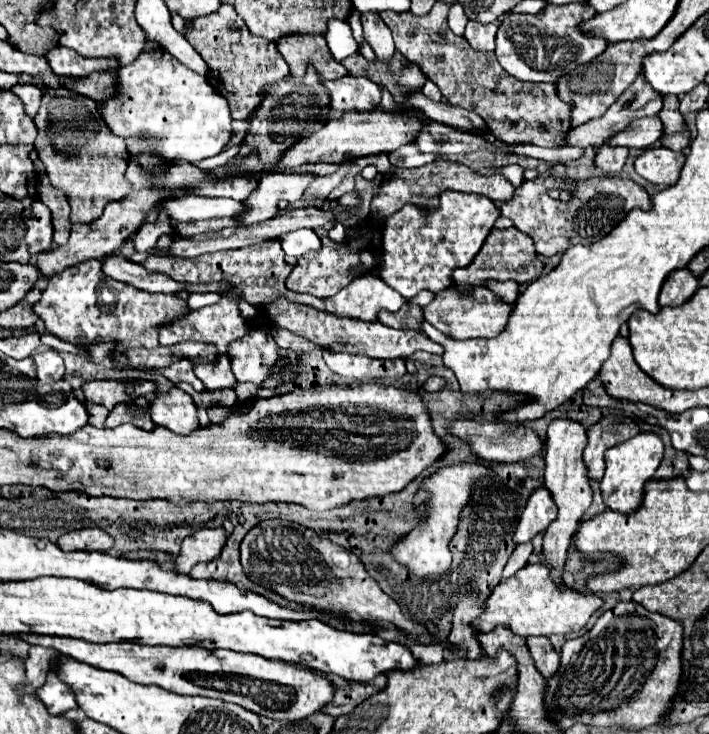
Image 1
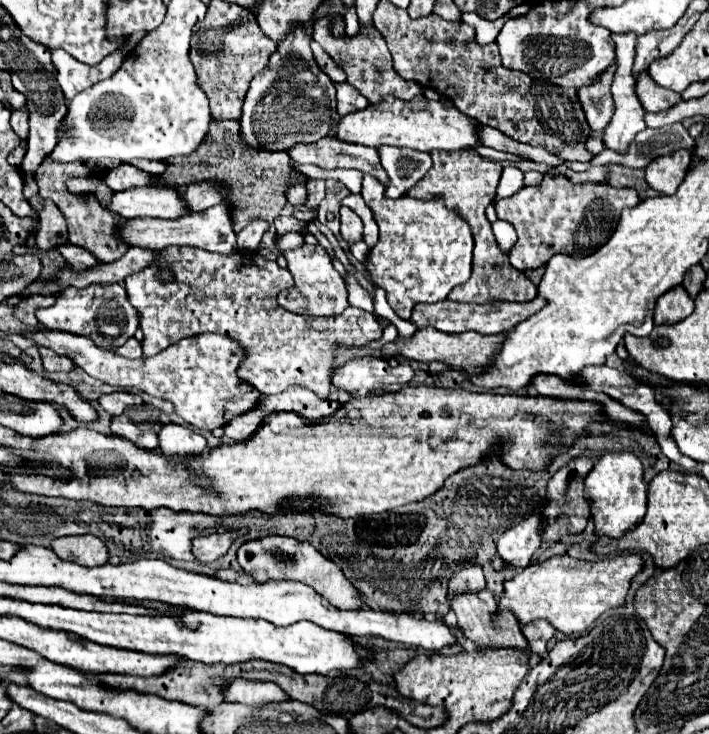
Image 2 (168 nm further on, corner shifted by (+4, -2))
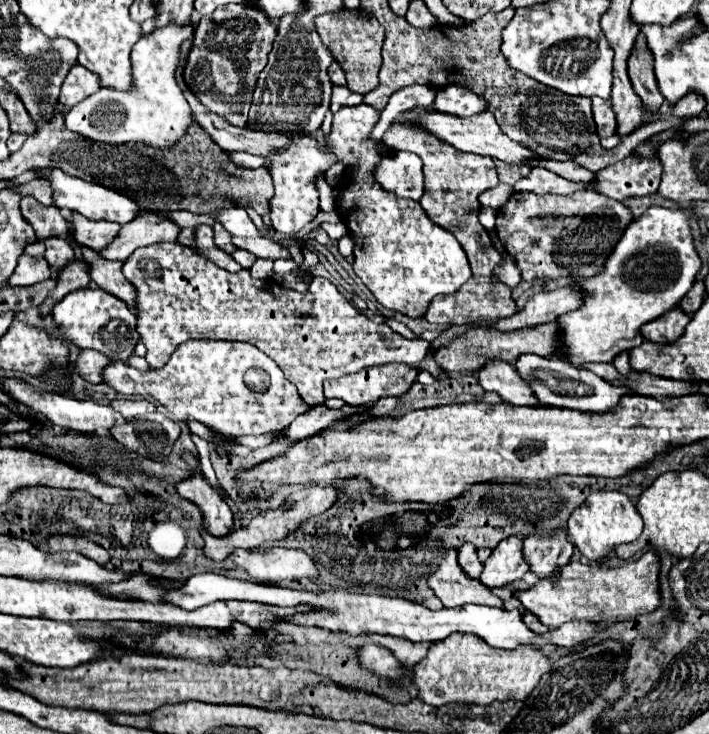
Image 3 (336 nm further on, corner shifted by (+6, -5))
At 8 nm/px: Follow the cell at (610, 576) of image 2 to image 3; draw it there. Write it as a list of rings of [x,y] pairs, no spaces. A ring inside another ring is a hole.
[[[646,551],[640,559],[620,567],[604,567],[598,563],[572,561],[564,569],[556,569],[552,577],[542,577],[534,587],[516,591],[524,611],[536,615],[546,627],[560,627],[568,621],[624,621],[650,613],[660,605],[658,597],[660,561],[656,551]]]

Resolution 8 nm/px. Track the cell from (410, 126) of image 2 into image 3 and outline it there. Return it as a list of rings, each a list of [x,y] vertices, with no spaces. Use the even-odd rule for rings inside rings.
[[[424,111],[424,115],[418,119],[418,127],[432,133],[434,137],[438,137],[440,141],[456,147],[458,151],[468,151],[468,153],[476,153],[476,155],[486,155],[492,159],[500,159],[504,163],[524,163],[526,159],[536,157],[536,153],[532,153],[530,149],[522,147],[520,143],[514,143],[512,139],[508,139],[498,123],[494,121],[494,115],[490,111],[478,113],[476,117],[452,117],[450,113],[440,113],[440,111]]]

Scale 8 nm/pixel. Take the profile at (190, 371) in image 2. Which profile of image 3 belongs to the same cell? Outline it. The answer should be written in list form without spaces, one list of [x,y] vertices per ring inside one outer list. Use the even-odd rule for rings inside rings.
[[[192,339],[184,345],[178,345],[168,363],[160,369],[140,371],[134,367],[124,369],[122,361],[112,361],[104,367],[102,383],[112,387],[124,395],[142,395],[158,401],[168,409],[172,419],[188,421],[188,417],[200,421],[208,429],[224,435],[224,437],[238,437],[238,435],[264,435],[282,431],[298,413],[304,413],[308,405],[296,393],[296,387],[286,381],[280,367],[252,343],[242,341],[200,341]]]

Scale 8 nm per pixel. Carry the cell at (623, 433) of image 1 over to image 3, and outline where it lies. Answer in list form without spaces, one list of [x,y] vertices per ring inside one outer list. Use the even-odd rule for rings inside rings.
[[[554,529],[554,533],[532,533],[524,539],[524,557],[534,573],[540,577],[550,575],[556,567],[570,563],[574,545],[568,541],[566,529]]]

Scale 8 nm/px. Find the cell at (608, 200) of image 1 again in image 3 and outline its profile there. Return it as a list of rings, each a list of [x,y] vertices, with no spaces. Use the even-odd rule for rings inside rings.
[[[576,191],[574,195],[536,195],[536,193],[514,193],[504,207],[498,209],[496,235],[502,241],[508,255],[514,259],[524,281],[548,279],[548,277],[588,277],[594,275],[606,261],[624,229],[632,221],[630,209],[622,201],[612,201],[594,191]]]

